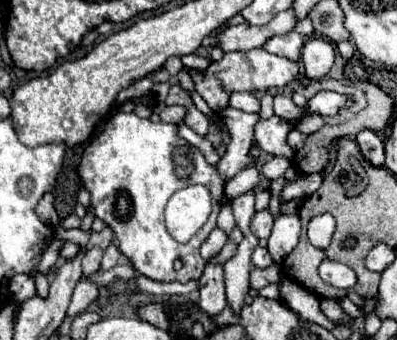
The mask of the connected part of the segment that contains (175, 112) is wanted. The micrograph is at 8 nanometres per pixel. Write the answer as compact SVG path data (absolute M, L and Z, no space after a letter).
M173 105L173 107L165 107L165 111L159 113L163 123L181 123L187 115L187 109L183 105Z

